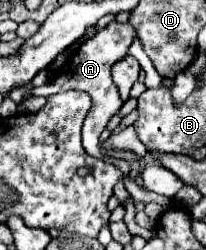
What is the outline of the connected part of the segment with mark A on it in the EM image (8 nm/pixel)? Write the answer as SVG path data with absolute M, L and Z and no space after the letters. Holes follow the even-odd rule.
M111 21L105 29L97 31L97 35L95 35L93 39L85 41L83 45L79 45L79 49L71 55L71 59L69 59L69 67L65 69L65 73L61 73L61 75L55 79L55 85L51 85L51 81L49 81L49 83L45 83L43 87L37 87L37 89L27 91L25 97L31 97L31 95L33 95L33 97L39 97L39 95L41 95L41 97L49 97L49 95L53 95L53 93L61 93L61 91L69 91L69 89L77 89L77 91L85 91L85 93L89 93L92 106L82 127L82 145L85 145L85 151L87 151L91 157L113 164L121 170L126 178L123 181L124 186L134 201L141 201L144 204L154 201L167 211L167 209L171 209L171 207L175 206L172 199L168 199L155 192L139 187L136 183L130 180L130 163L125 160L110 160L110 158L101 151L101 147L99 147L99 135L101 135L101 131L107 127L109 119L121 109L119 91L117 91L117 87L115 87L113 79L111 79L111 67L113 67L113 63L121 61L121 57L127 55L129 47L131 47L131 43L133 43L135 39L137 39L137 31L133 29L133 25ZM55 87L57 87L57 89L55 89Z

